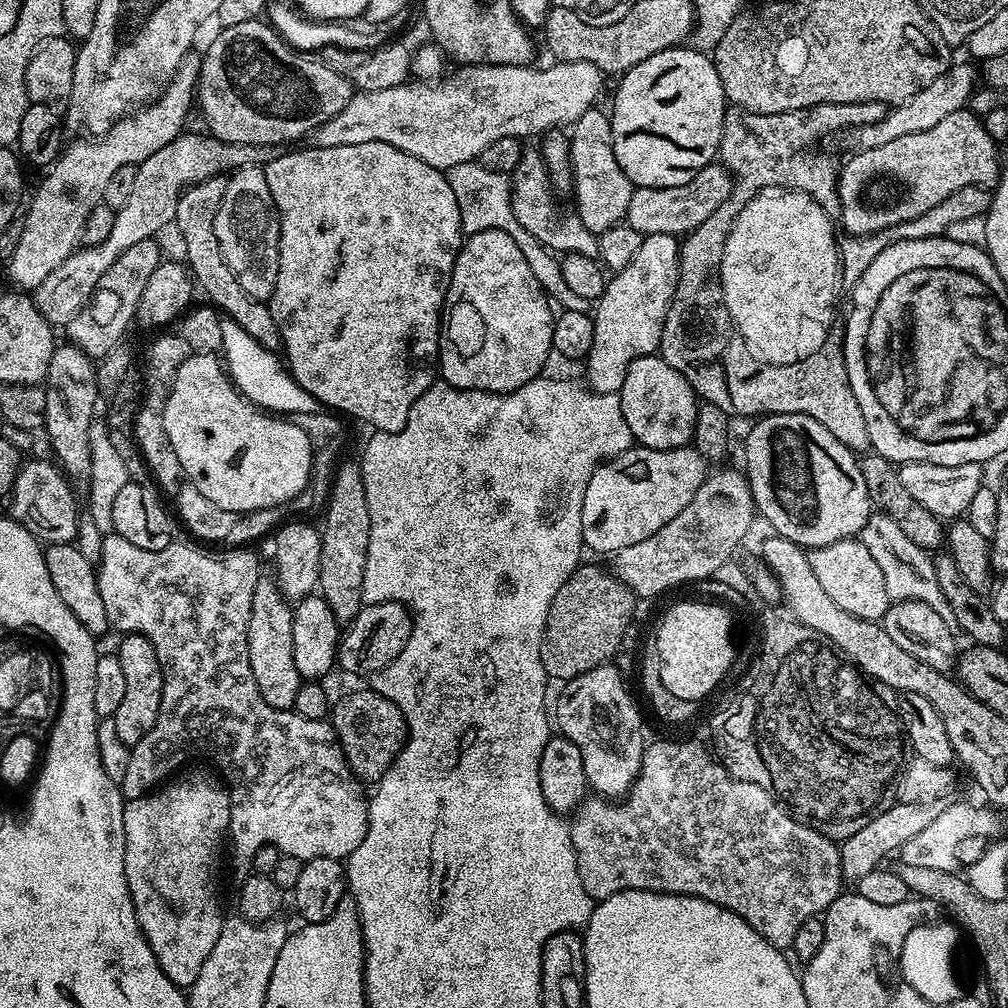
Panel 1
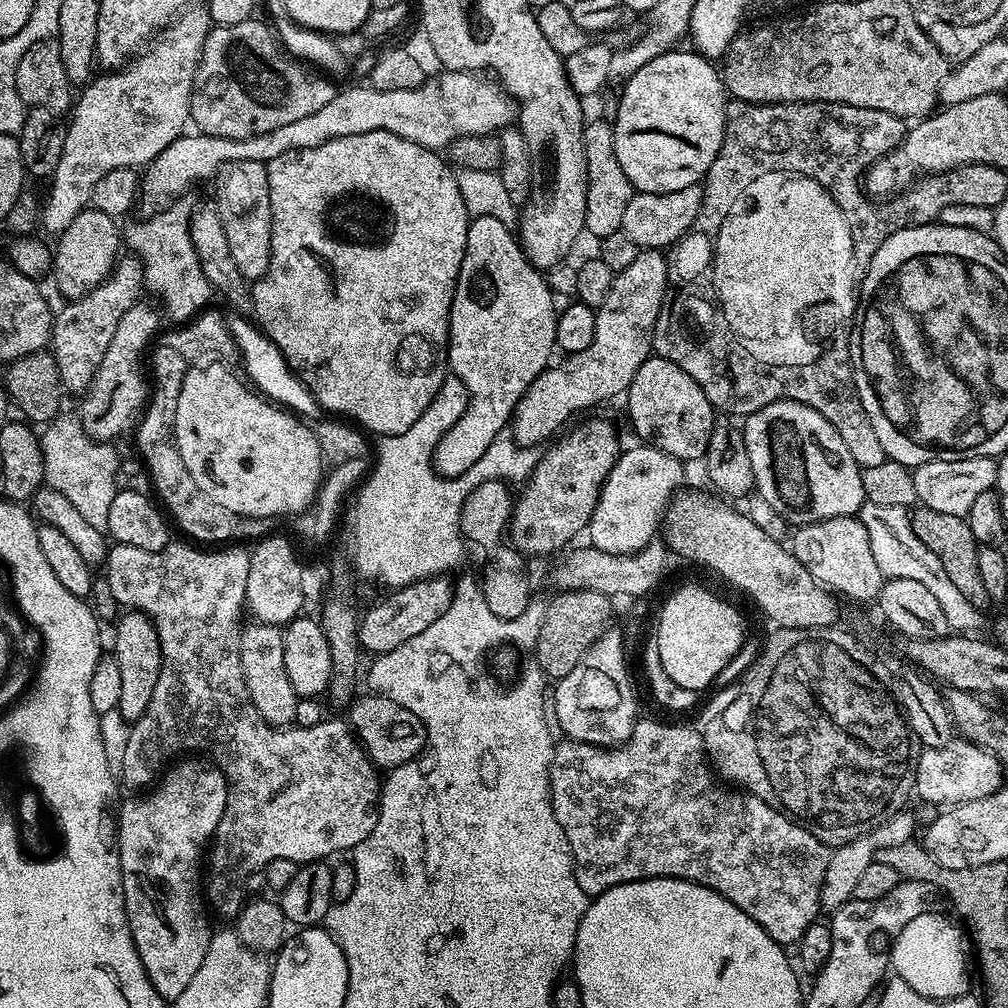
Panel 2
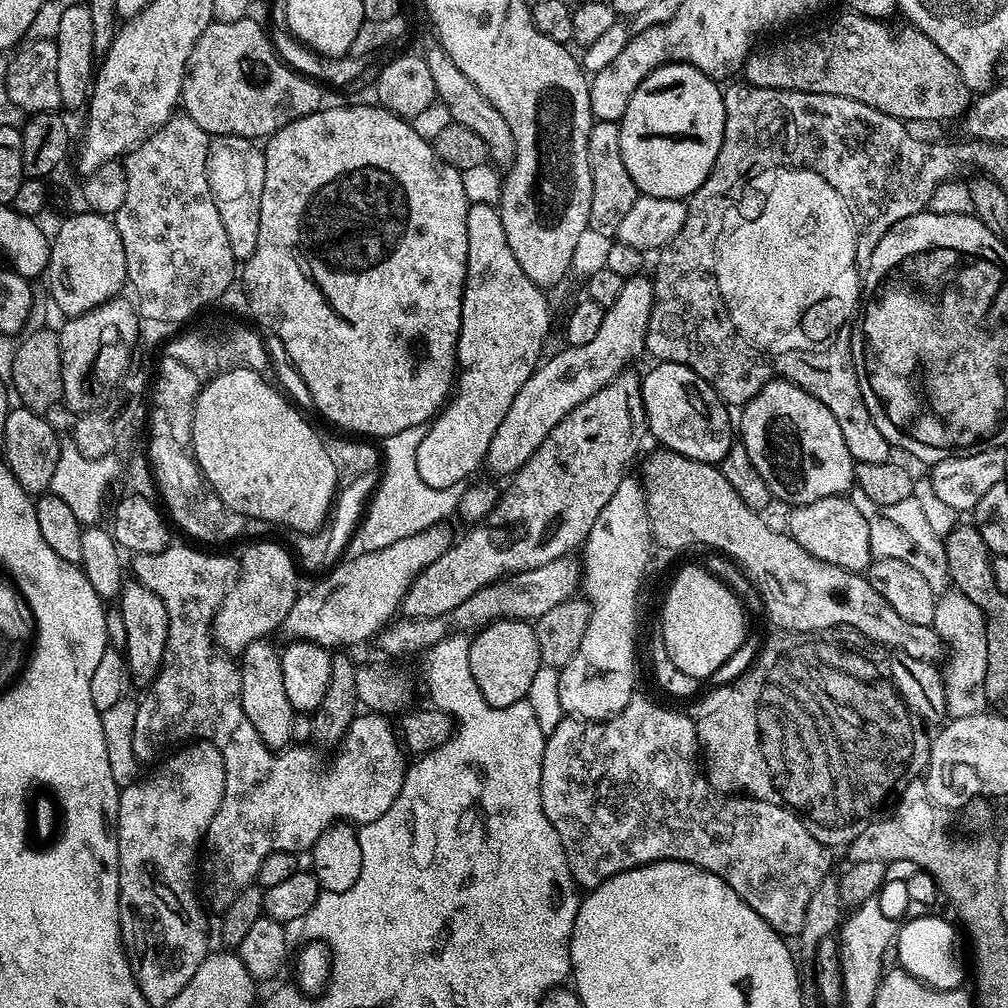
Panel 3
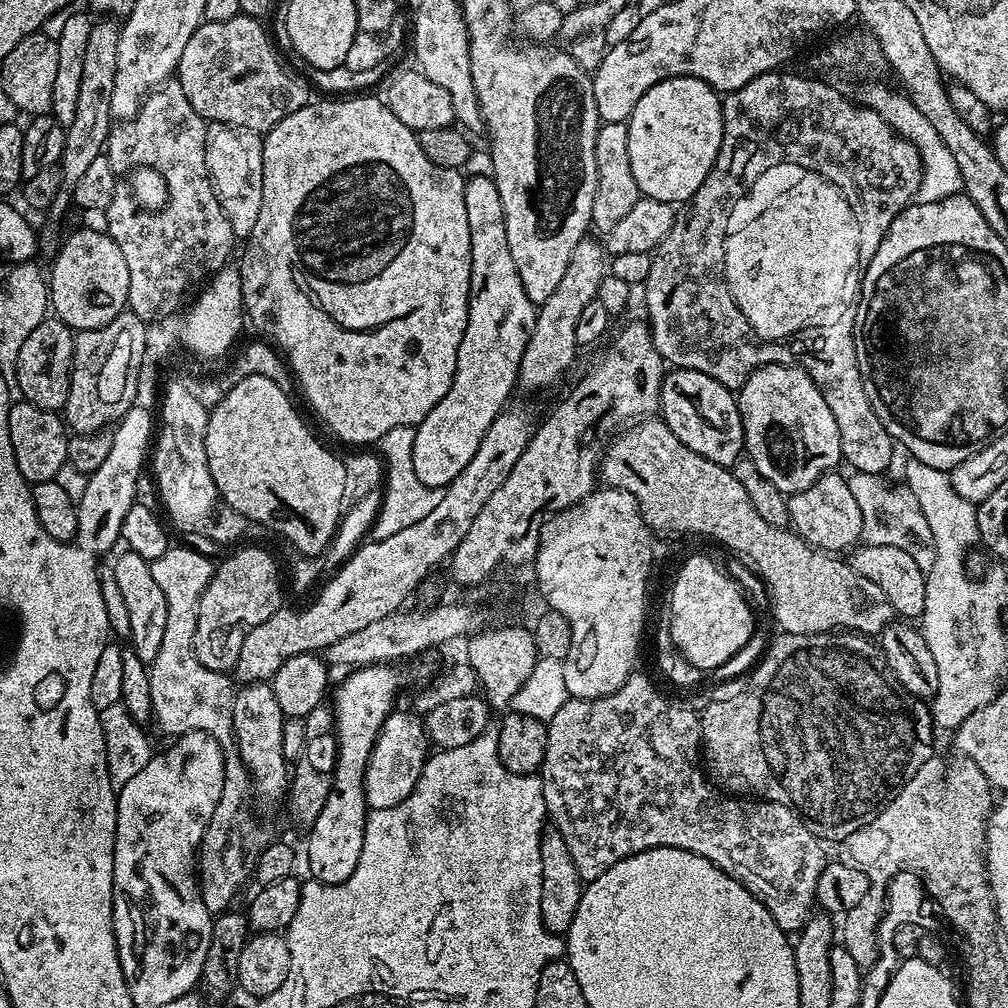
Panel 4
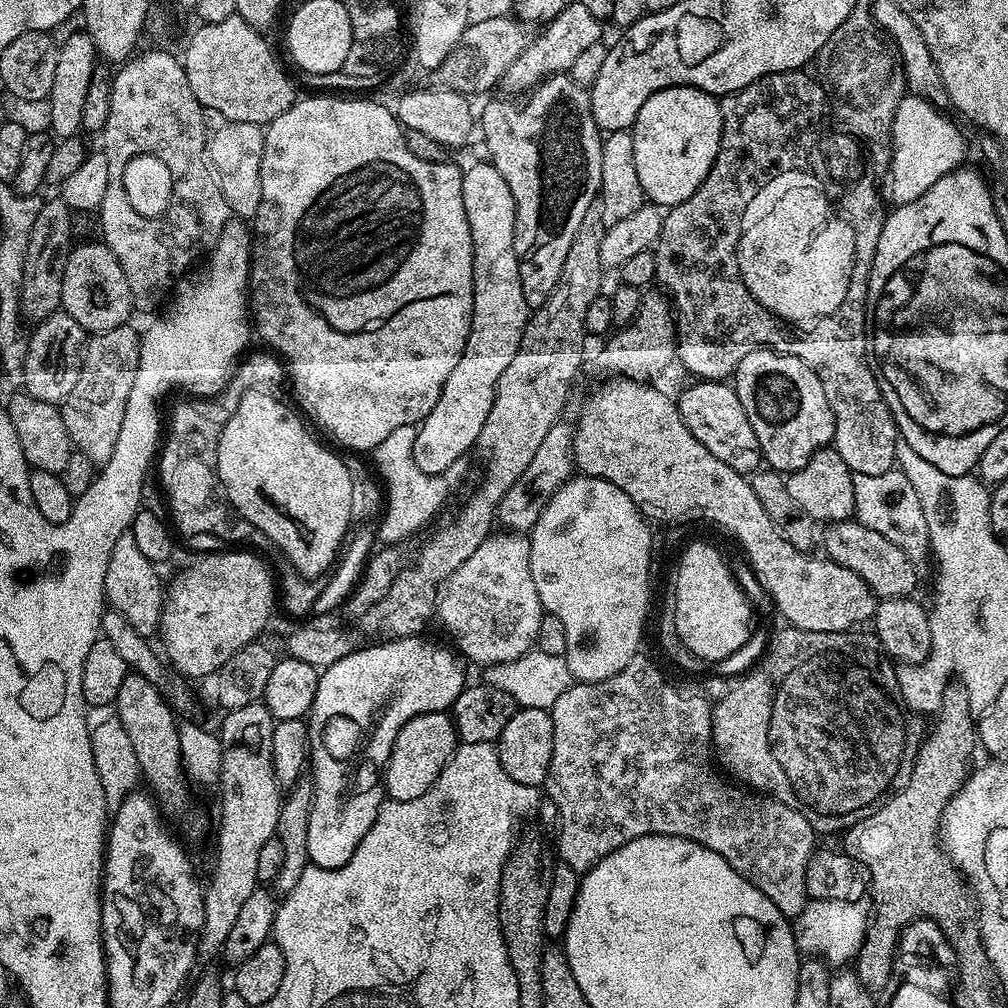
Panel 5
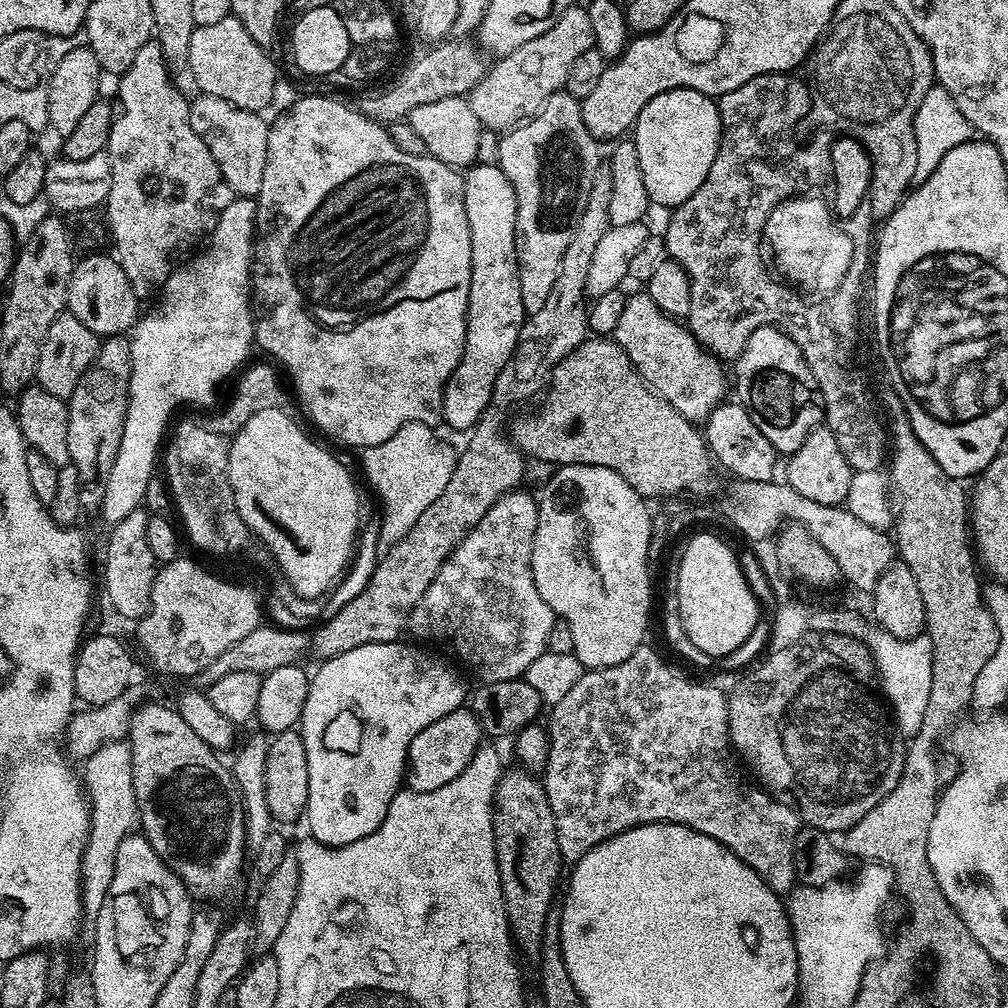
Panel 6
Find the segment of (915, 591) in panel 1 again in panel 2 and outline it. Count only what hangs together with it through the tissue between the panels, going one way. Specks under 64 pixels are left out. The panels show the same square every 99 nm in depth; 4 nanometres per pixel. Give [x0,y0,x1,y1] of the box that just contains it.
[858,503,990,638]

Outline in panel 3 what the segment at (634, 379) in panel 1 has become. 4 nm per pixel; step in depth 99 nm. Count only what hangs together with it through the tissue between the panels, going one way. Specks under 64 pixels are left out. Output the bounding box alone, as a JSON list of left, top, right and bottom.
[640,362,734,465]

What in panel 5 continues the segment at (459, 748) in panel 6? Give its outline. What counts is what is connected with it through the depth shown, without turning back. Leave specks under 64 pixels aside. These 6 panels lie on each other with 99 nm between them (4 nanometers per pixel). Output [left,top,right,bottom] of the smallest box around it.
[382,711,457,802]

